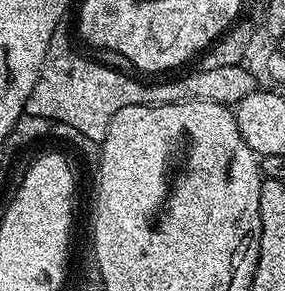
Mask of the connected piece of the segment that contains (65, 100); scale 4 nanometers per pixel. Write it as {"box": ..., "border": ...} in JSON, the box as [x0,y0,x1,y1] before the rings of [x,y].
{"box":[26,30,257,144],"border":[[[55,30],[49,40],[49,48],[45,48],[45,60],[41,64],[37,84],[33,84],[33,92],[29,92],[26,113],[69,124],[69,128],[77,128],[77,132],[81,132],[83,139],[88,138],[96,144],[102,144],[105,140],[109,124],[113,116],[121,112],[121,108],[168,106],[174,102],[216,102],[231,108],[236,102],[245,100],[245,96],[249,96],[257,88],[254,76],[247,71],[248,67],[233,64],[208,70],[195,68],[192,69],[192,74],[187,74],[184,78],[159,82],[156,86],[143,86],[137,79],[130,78],[111,66],[102,66],[91,58],[82,58],[71,47],[65,30]]]}

